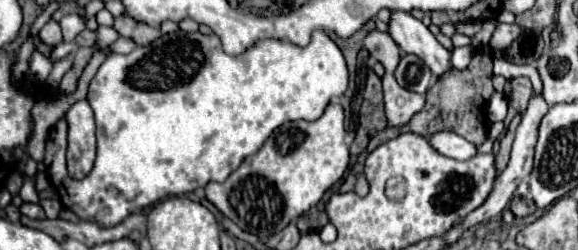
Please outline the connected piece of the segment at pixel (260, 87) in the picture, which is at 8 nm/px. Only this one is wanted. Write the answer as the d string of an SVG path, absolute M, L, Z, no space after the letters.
M178 31L178 33L170 33L170 35L162 35L160 39L156 39L154 43L146 45L146 47L136 47L132 53L128 55L108 55L108 59L100 65L100 69L96 71L96 75L92 77L90 81L90 87L88 87L88 103L92 107L94 113L96 127L98 127L98 153L96 153L96 163L92 167L92 171L76 181L68 175L66 171L66 143L64 143L64 117L50 129L48 133L48 139L46 139L46 155L44 155L44 163L50 163L48 167L48 173L50 173L50 181L54 187L58 187L58 193L60 193L60 199L62 199L62 205L66 209L70 209L72 213L78 215L78 219L90 219L94 223L98 223L100 227L114 227L118 223L122 223L128 215L136 213L136 211L142 211L146 207L152 207L156 205L158 201L170 197L170 195L184 195L184 193L190 193L198 187L204 187L208 181L216 181L216 183L224 183L226 177L248 157L248 155L254 155L262 143L270 137L270 133L280 127L282 123L288 123L288 121L298 121L298 119L304 119L304 121L316 121L326 105L334 99L334 97L342 97L344 91L348 89L348 67L346 67L346 61L344 61L344 55L342 51L338 49L338 45L324 33L324 31L314 31L312 33L312 41L310 45L306 47L296 47L294 43L290 41L280 41L280 39L264 39L264 41L258 41L252 49L248 49L244 55L238 55L238 57L230 57L222 51L222 45L220 45L220 39L212 33L212 35L202 35L202 33L184 33L184 31Z

